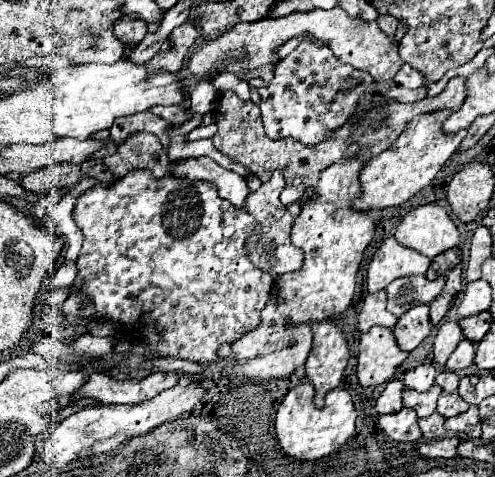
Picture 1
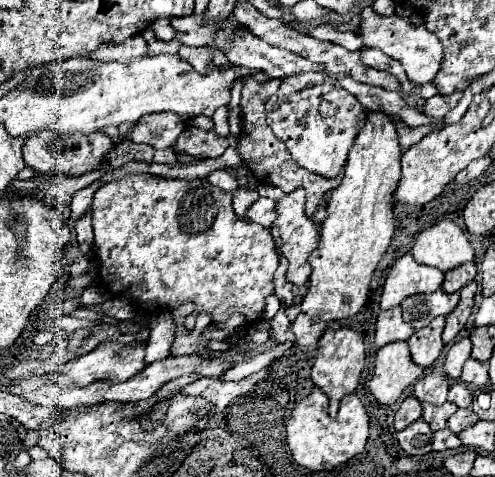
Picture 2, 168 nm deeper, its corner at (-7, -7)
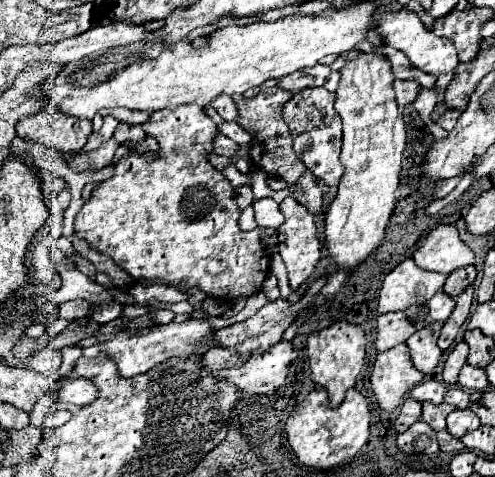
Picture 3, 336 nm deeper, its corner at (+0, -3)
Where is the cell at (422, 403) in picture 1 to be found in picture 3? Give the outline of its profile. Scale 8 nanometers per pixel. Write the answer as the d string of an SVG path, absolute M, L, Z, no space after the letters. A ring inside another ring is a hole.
M425 402L425 404L423 404L423 420L425 420L427 424L431 424L435 432L439 432L439 430L445 430L445 426L447 426L447 424L445 424L445 418L447 418L453 410L455 410L455 408L449 406L449 404L439 404L439 406L435 406L435 404Z

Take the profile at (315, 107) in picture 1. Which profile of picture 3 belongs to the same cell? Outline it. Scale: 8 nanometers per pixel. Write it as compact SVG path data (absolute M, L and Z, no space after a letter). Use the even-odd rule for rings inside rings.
M307 88L289 100L283 108L285 122L295 138L295 152L305 162L305 166L327 186L337 186L343 174L343 164L339 162L341 150L341 120L333 108L335 94L325 88Z

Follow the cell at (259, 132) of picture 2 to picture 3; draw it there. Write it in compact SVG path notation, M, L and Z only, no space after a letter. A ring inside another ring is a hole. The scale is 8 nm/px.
M273 88L271 94L267 94L269 90L263 90L259 92L255 98L243 98L243 96L233 96L233 102L237 106L237 122L239 126L243 126L247 130L247 120L253 120L253 124L249 124L249 132L255 134L253 142L249 144L249 156L253 160L253 166L261 172L265 172L267 176L275 176L275 178L283 178L287 180L289 186L293 186L299 176L307 170L305 164L295 156L295 150L293 150L293 136L287 128L287 124L283 122L283 116L281 116L281 110L283 106L289 102L291 92L287 90L281 90L281 88Z

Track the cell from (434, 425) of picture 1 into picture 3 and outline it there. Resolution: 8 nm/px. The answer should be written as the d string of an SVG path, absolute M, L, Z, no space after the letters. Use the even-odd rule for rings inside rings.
M441 430L441 432L437 434L437 440L439 440L439 446L441 446L443 452L461 452L461 450L465 448L461 440L453 438L453 436L451 436L449 432L445 432L445 430Z

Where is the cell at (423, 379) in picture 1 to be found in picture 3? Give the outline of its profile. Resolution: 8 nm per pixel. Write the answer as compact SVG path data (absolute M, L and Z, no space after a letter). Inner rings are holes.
M427 378L423 384L417 384L417 388L411 390L411 398L419 400L419 402L441 404L443 396L445 396L445 386L435 378Z

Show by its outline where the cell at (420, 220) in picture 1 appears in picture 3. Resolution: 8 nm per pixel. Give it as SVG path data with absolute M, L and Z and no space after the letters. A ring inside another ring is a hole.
M441 224L429 232L419 250L413 254L419 268L439 274L451 274L457 268L475 264L475 254L459 238L459 232L451 224Z

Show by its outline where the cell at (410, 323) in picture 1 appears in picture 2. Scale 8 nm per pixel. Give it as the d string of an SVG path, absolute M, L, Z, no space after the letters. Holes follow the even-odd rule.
M436 316L428 326L416 330L410 336L410 340L408 340L410 354L418 366L428 368L440 356L440 352L444 348L444 342L440 338L442 328L444 328L444 316Z

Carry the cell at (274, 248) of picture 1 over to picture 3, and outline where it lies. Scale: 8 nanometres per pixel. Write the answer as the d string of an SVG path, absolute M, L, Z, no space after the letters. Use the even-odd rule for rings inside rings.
M285 198L281 202L281 212L285 216L285 222L279 228L279 254L281 254L281 258L287 266L289 284L291 284L293 290L297 290L303 282L307 282L313 268L321 260L321 242L317 238L315 216L305 206L301 206L295 198Z

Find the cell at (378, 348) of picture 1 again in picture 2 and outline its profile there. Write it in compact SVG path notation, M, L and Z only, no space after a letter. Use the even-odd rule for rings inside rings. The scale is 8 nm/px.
M406 342L386 344L376 352L370 392L380 404L392 404L402 396L404 388L416 382L422 374L424 368L412 362Z

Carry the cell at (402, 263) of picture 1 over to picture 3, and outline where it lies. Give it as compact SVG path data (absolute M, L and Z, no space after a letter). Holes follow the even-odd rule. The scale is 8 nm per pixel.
M411 258L401 262L383 280L379 296L379 314L407 310L415 304L425 304L437 292L441 292L447 276L421 270Z

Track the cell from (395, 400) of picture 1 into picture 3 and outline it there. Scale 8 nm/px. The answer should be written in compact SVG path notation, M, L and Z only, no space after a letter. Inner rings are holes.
M407 398L403 402L403 406L401 406L399 418L395 420L395 430L401 434L401 432L405 432L409 426L413 426L419 420L421 420L421 402L417 402L413 398Z

